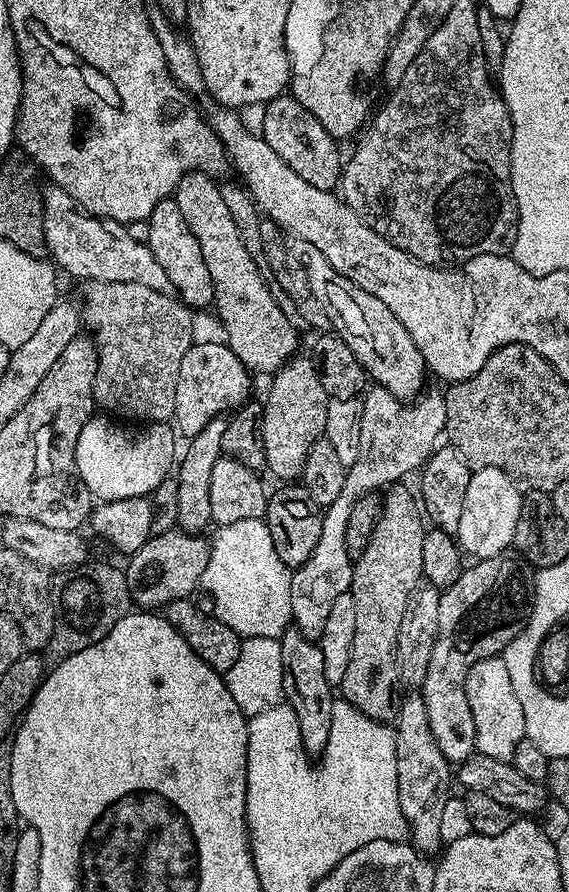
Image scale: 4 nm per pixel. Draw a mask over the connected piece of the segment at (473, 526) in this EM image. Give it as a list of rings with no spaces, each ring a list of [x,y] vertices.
[[[497,468],[475,469],[470,486],[466,486],[466,499],[462,501],[462,514],[454,534],[461,549],[476,560],[494,558],[500,552],[509,551],[521,506],[522,488],[511,476]]]

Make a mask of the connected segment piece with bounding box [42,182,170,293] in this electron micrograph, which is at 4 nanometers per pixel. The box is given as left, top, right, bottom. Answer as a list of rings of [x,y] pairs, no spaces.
[[[48,182],[42,188],[44,194],[44,243],[47,251],[52,252],[51,259],[61,273],[69,272],[77,276],[80,282],[101,280],[102,282],[138,282],[142,286],[150,286],[150,290],[167,293],[170,285],[162,266],[158,266],[158,258],[148,249],[147,244],[130,238],[127,227],[116,220],[100,219],[83,211],[74,198],[58,185]]]

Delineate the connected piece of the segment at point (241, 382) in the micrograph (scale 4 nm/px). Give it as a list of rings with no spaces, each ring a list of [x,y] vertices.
[[[204,340],[193,343],[192,349],[182,358],[182,370],[178,374],[174,394],[174,428],[181,437],[191,438],[214,419],[215,416],[231,413],[249,399],[253,377],[248,367],[238,359],[227,343]]]

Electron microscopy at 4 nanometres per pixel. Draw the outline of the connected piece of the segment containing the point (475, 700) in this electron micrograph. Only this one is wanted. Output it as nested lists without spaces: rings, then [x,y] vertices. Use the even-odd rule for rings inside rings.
[[[503,655],[482,658],[482,662],[470,666],[470,674],[466,674],[466,698],[474,714],[476,752],[481,756],[511,761],[518,742],[526,738],[528,720],[522,714],[518,694],[514,694],[510,670],[506,670]]]

